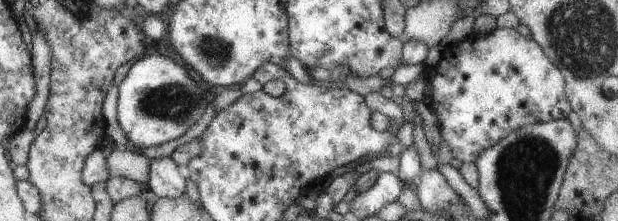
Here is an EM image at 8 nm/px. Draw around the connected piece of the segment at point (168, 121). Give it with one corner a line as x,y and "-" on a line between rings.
143,54
129,63
129,70
117,86
117,124
134,147
139,149
158,146
181,136
204,112
209,102
205,96
199,100
199,89
187,77
185,70
165,56

